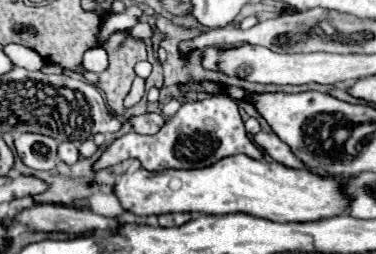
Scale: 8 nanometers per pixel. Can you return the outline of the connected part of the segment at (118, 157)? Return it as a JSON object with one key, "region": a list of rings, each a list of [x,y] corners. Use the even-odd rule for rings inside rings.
{"region":[[[210,96],[198,102],[186,102],[182,108],[172,116],[166,118],[166,124],[154,136],[142,136],[136,132],[128,132],[116,138],[102,156],[94,162],[94,170],[104,170],[108,166],[120,164],[128,158],[140,160],[144,170],[192,170],[192,168],[206,168],[216,164],[218,160],[234,154],[246,154],[254,160],[262,160],[264,152],[258,148],[244,128],[244,120],[240,116],[240,108],[234,100],[226,96]]]}

